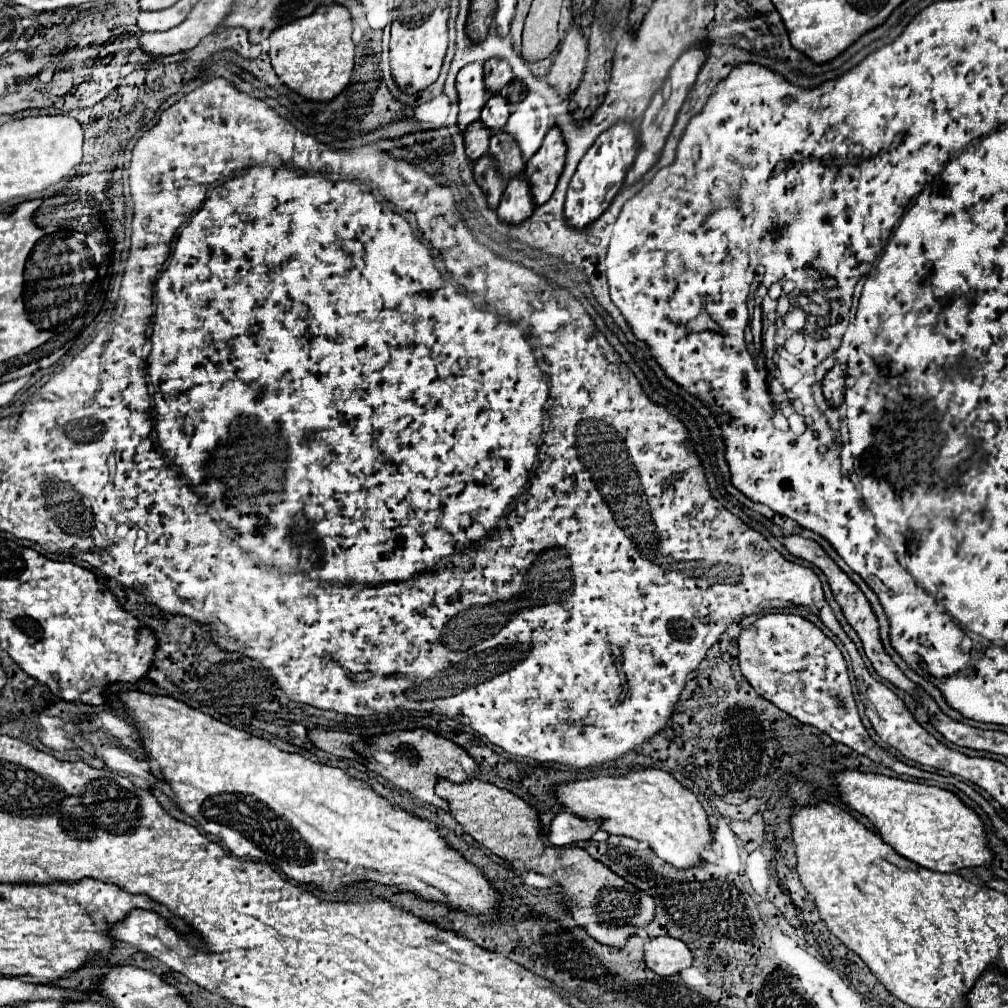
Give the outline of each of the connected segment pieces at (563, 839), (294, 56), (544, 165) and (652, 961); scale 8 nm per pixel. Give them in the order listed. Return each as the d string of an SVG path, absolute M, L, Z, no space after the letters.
M560 812L550 824L548 838L554 846L568 846L578 840L590 840L596 830L600 830L600 820L580 820L572 812Z
M342 4L318 6L316 12L296 18L270 34L270 60L278 78L306 100L332 100L350 82L354 68L352 16Z
M552 126L546 134L540 150L526 162L526 176L530 176L530 188L534 188L534 198L544 204L564 170L566 162L566 140L560 126Z
M670 936L648 940L644 946L644 956L648 968L660 976L680 974L684 968L694 964L694 954L690 948L682 940Z

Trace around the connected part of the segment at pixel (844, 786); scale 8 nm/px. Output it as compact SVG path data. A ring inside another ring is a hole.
M856 770L836 774L836 786L844 804L862 812L880 830L886 844L920 866L938 872L954 872L956 868L986 866L994 862L984 822L970 806L948 790Z

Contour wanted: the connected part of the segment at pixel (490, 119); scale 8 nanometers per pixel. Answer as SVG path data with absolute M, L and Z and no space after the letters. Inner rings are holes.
M492 94L490 100L486 102L484 110L482 110L482 122L490 128L490 130L502 130L506 120L510 116L510 102L502 96L502 94Z

